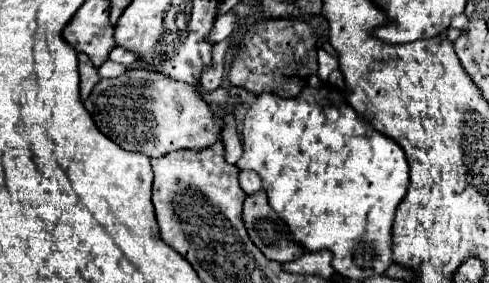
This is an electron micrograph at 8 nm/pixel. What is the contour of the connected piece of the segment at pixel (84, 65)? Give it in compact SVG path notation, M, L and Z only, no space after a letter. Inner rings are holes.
M79 54L79 78L81 78L81 100L89 96L93 86L99 82L97 68L91 64L91 60L85 54Z

